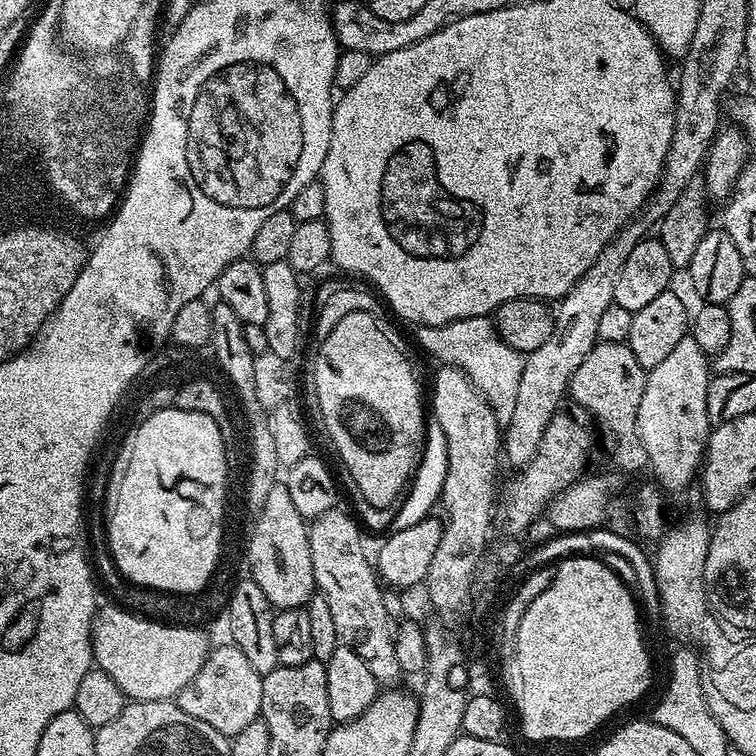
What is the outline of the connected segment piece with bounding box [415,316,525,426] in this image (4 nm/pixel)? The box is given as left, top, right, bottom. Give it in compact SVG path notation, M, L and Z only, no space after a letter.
M489 317L458 319L441 327L419 325L415 332L421 348L438 358L439 363L460 368L466 373L472 384L487 398L500 425L505 426L510 422L518 399L519 379L525 357L523 353L502 342Z

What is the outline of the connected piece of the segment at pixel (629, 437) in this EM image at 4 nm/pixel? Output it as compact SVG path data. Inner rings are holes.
M598 342L590 350L590 354L586 354L586 362L582 362L582 366L578 366L578 370L574 370L574 378L568 384L570 400L573 400L578 407L585 408L600 423L601 430L605 432L604 448L608 451L613 466L621 468L624 472L640 472L648 468L646 446L642 446L642 438L638 434L638 406L642 402L645 379L646 369L640 365L638 358L634 358L627 343Z

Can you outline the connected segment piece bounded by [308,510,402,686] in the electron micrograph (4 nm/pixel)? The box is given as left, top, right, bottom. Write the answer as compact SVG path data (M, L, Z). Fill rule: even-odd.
M333 510L316 517L308 524L308 541L310 542L310 562L314 562L314 578L319 595L326 598L327 604L334 617L334 626L338 629L338 638L366 666L370 674L374 674L377 685L392 686L396 679L402 676L396 651L396 632L394 631L393 616L388 614L382 602L385 589L378 579L378 573L370 559L370 552L364 549L364 540L360 537L360 528L341 510Z

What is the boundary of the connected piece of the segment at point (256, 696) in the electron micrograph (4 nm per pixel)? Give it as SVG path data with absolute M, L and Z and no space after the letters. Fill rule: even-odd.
M225 642L221 648L213 647L209 651L208 660L202 670L198 670L196 677L180 691L174 703L186 710L190 718L199 718L230 738L260 716L262 676L254 670L254 666L250 666L242 650L238 650L231 642Z

